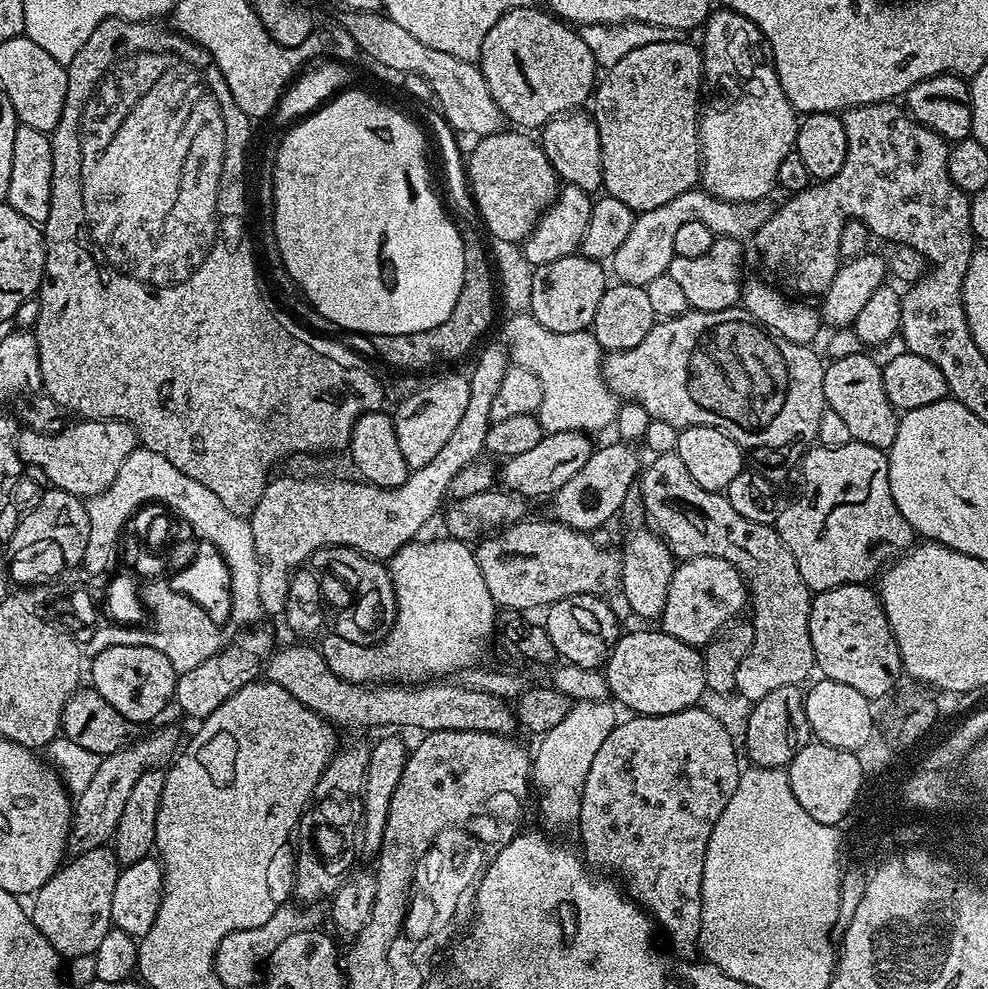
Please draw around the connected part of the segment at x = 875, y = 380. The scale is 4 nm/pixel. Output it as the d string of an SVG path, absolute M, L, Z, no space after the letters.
M863 351L855 352L849 356L838 356L825 367L824 370L824 403L827 411L832 412L844 423L844 428L851 439L862 442L866 446L889 449L894 442L894 434L898 434L900 416L894 406L890 404L890 398L886 398L886 386L882 386L881 365L875 359L864 356Z

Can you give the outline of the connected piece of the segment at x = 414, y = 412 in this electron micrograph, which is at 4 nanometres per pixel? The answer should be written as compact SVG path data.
M440 376L437 380L429 379L424 388L418 390L416 394L406 398L400 404L395 405L394 419L396 421L396 433L398 434L398 447L402 449L402 458L406 458L409 469L421 468L430 462L434 462L434 454L442 450L444 443L454 434L454 429L458 426L458 421L466 410L466 405L470 402L470 386L468 376Z

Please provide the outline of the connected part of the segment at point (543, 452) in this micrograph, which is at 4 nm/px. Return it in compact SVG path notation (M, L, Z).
M587 431L544 434L531 450L515 454L503 461L503 487L509 493L529 501L536 500L539 496L555 496L558 490L562 490L562 486L566 486L566 482L570 482L570 478L574 478L574 474L578 474L578 470L582 470L582 466L586 466L590 454L594 451L591 438L593 437Z

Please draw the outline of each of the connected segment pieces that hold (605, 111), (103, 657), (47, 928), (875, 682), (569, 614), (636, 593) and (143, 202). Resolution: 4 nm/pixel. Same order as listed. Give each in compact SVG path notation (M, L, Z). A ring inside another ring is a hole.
M650 42L650 46L641 46L607 69L594 89L590 115L601 138L603 191L618 202L626 202L637 214L663 206L700 184L700 83L705 83L706 73L701 49L694 44Z
M110 646L106 650L95 653L92 659L91 687L95 688L118 714L131 720L137 726L143 726L152 720L167 704L173 703L176 695L176 677L178 673L158 650L150 646Z
M108 846L95 848L73 855L31 897L30 915L34 926L38 926L42 938L65 961L93 955L102 946L102 938L114 927L110 902L114 902L114 886L119 877L116 853Z
M843 584L825 592L817 592L812 598L812 609L808 615L810 622L810 642L814 646L815 667L825 680L842 682L842 686L851 686L868 700L879 702L902 676L900 667L900 651L896 645L894 634L890 630L890 622L886 618L884 608L880 604L879 595L871 592L868 584Z
M571 596L547 605L548 617L542 625L554 642L554 650L561 661L578 667L599 669L622 635L621 625L608 605L599 596Z
M630 490L626 494L618 516L619 519L624 519L624 524L628 527L624 532L624 552L619 553L620 588L630 602L633 617L641 616L644 620L659 621L662 610L666 606L666 594L677 561L672 551L668 549L668 545L646 523L644 500L640 497L639 491Z
M107 20L107 21L106 21L106 22L102 22L102 23L101 23L101 24L100 24L100 25L98 25L98 26L97 26L97 28L96 28L96 29L95 29L95 30L94 30L94 34L90 34L90 38L86 38L86 46L82 46L82 50L78 50L78 54L74 54L74 58L73 58L73 59L72 59L72 61L70 61L70 63L69 63L69 64L68 64L68 65L66 65L66 67L67 67L67 70L68 70L68 85L67 85L67 86L66 86L66 106L62 106L62 118L61 118L61 119L60 119L60 121L59 121L59 122L58 122L58 126L57 126L57 127L56 127L56 128L55 128L55 129L54 129L54 131L52 131L52 132L51 132L51 134L50 134L50 139L51 139L51 141L52 141L52 177L51 177L51 178L50 178L50 210L49 210L49 217L48 217L48 218L46 218L46 220L45 220L45 221L44 221L44 223L43 223L43 225L42 225L42 231L43 231L43 233L44 233L44 281L42 281L42 282L41 282L41 284L40 284L40 291L39 291L39 293L38 293L38 299L39 299L39 301L40 301L40 309L39 309L39 310L38 310L38 322L37 322L37 323L36 323L36 326L35 326L35 329L34 329L34 331L35 331L35 333L36 333L36 341L37 341L37 342L38 342L38 358L39 358L39 359L40 359L40 369L41 369L41 370L42 370L42 388L43 388L43 391L44 391L44 392L45 392L45 393L46 393L46 395L47 395L47 396L49 396L49 397L50 397L50 398L54 398L54 402L58 402L58 406L62 406L62 407L63 407L63 408L64 408L64 410L65 410L65 413L68 413L68 414L71 414L71 415L72 415L72 412L73 412L73 414L74 414L74 415L76 415L76 418L79 418L79 419L80 419L80 420L122 420L122 421L124 421L124 423L125 423L125 424L128 424L128 425L130 425L130 427L131 427L131 428L133 428L133 429L134 429L134 430L135 430L135 431L136 431L136 439L137 439L137 441L139 441L139 443L140 443L140 444L141 444L141 445L143 445L143 447L146 447L146 448L149 448L149 449L150 449L150 450L154 450L154 454L162 454L162 458L166 458L166 462L170 462L170 466L178 466L178 470L182 470L182 474L186 474L186 478L194 478L194 482L202 482L202 486L206 486L206 490L214 490L214 494L218 494L218 498L219 498L219 500L221 500L221 501L222 501L222 506L226 506L226 510L230 510L230 514L238 514L238 515L239 515L239 516L242 516L242 517L245 517L245 518L248 518L248 517L251 517L251 514L252 514L252 511L253 511L253 510L254 510L254 506L258 506L258 498L262 498L262 494L263 494L263 493L264 493L264 487L266 487L266 486L267 486L267 485L268 485L268 481L269 481L269 479L270 479L270 473L268 473L268 471L270 471L270 470L271 470L271 468L272 468L272 467L274 467L274 466L275 466L275 464L276 464L276 463L278 463L278 462L279 462L279 460L288 460L288 459L290 459L290 458L291 458L291 456L300 456L300 455L302 455L302 454L303 454L303 452L332 452L332 451L334 451L334 450L335 450L335 448L341 448L341 450L344 450L344 449L347 449L347 447L348 447L348 439L349 439L349 438L350 438L350 437L351 437L351 436L352 436L352 431L353 431L353 430L354 430L354 426L355 426L355 425L356 425L356 420L357 420L357 418L358 418L358 417L360 417L360 415L361 415L361 414L363 414L363 413L366 413L366 412L371 412L371 411L373 411L373 409L375 409L375 408L376 408L376 407L377 407L377 404L376 404L376 400L378 400L378 402L380 402L380 401L383 401L383 400L384 400L384 384L383 384L383 383L380 383L380 382L378 382L378 384L376 384L376 376L375 376L375 374L374 374L374 373L372 373L372 372L371 372L371 370L370 370L370 369L368 369L368 368L367 368L367 366L366 366L366 365L364 365L364 360L363 360L363 358L362 358L362 357L360 357L360 356L359 356L359 354L358 354L358 353L356 353L356 352L351 352L351 350L350 350L350 349L348 349L348 348L347 348L347 346L346 346L346 345L344 345L344 344L339 344L339 342L338 342L338 341L336 341L336 340L327 340L327 338L326 338L326 337L324 337L324 336L315 336L315 334L314 334L314 333L312 333L312 332L311 332L311 330L310 330L310 329L308 329L308 328L303 328L303 326L302 326L302 325L300 325L300 324L299 324L299 322L298 322L298 321L296 321L296 320L295 320L295 318L294 318L294 317L292 317L292 316L287 316L287 314L286 314L286 313L284 313L284 312L283 312L283 310L282 310L282 309L280 309L280 308L279 308L279 306L278 306L278 305L276 305L276 304L275 304L275 302L274 302L274 301L272 301L272 300L271 300L271 298L270 298L270 297L268 297L268 292L267 292L267 290L266 290L266 289L264 289L264 284L263 284L263 282L262 282L262 281L260 281L260 272L259 272L259 270L258 270L258 269L256 269L256 256L255 256L255 254L254 254L254 253L252 253L252 240L251 240L251 238L250 238L250 237L248 237L248 184L247 184L247 182L246 182L246 181L244 181L244 163L246 163L246 162L247 162L247 160L248 160L248 139L250 139L250 138L251 138L251 136L252 136L252 128L254 128L254 124L253 124L253 121L251 121L251 120L249 120L249 119L248 119L248 116L247 116L247 115L246 115L246 114L242 114L242 110L241 110L241 109L240 109L240 107L239 107L239 106L238 106L238 102L234 102L234 94L230 94L230 86L226 86L226 82L225 82L225 81L224 81L224 79L223 79L223 78L222 78L222 70L218 70L218 66L217 66L217 65L216 65L216 64L215 64L215 63L214 63L214 62L213 62L213 61L212 61L212 56L211 56L211 54L209 54L209 52L208 52L208 51L207 51L207 50L206 50L206 49L205 49L205 48L204 48L204 47L202 47L202 46L201 46L201 45L200 45L200 44L195 44L195 43L194 43L194 42L193 42L193 40L188 40L188 39L187 39L187 38L186 38L186 37L185 37L185 36L182 36L182 35L180 35L180 33L179 33L179 32L177 32L177 31L175 31L175 30L167 30L167 31L168 31L168 32L163 32L163 30L162 30L162 29L160 29L160 28L159 28L159 26L158 26L158 25L159 25L159 23L156 23L156 22L133 22L133 21L131 21L131 20ZM183 272L185 272L185 274L186 274L186 275L188 275L188 277L186 277L186 278L185 278L185 280L184 280L184 281L182 281L182 282L181 282L181 284L172 284L172 285L170 285L170 284L171 284L171 282L172 282L172 276L180 276L180 275L182 275L182 274L183 274Z

